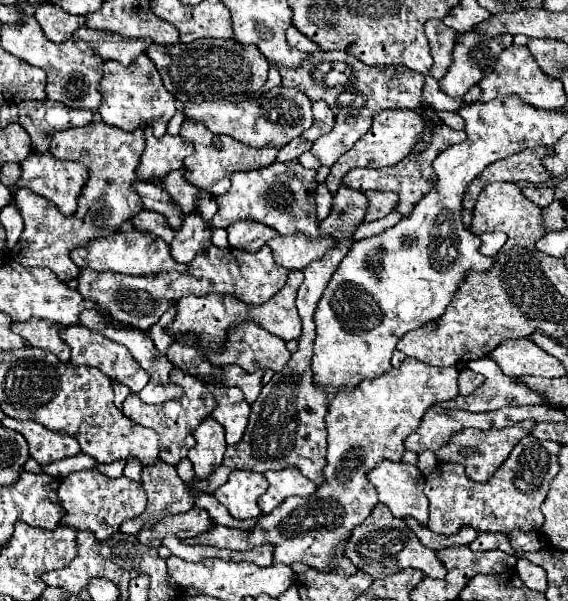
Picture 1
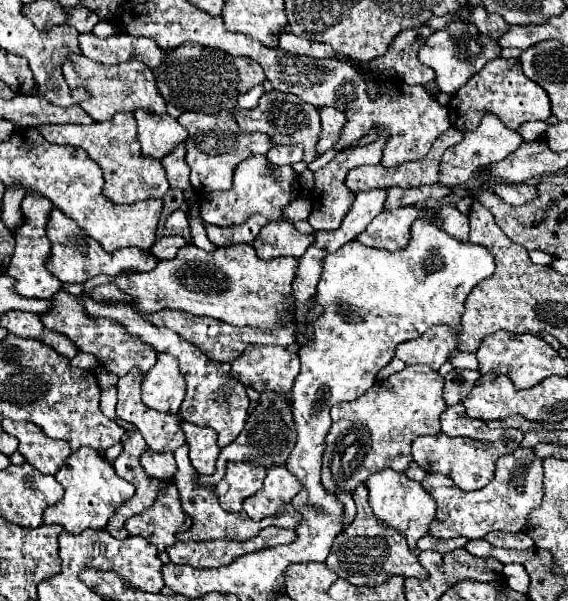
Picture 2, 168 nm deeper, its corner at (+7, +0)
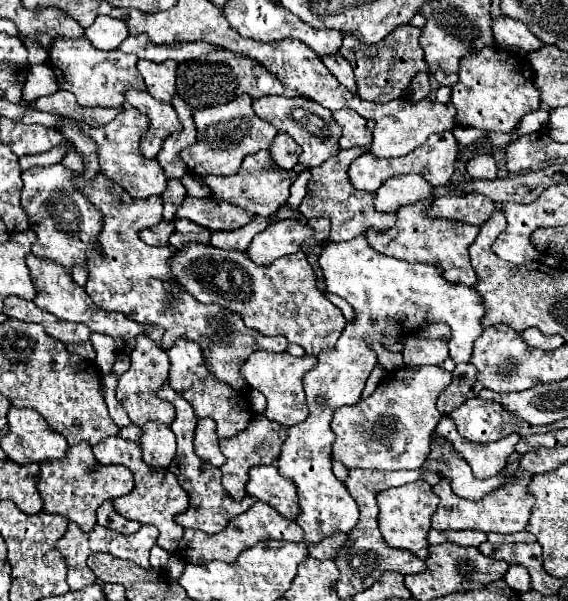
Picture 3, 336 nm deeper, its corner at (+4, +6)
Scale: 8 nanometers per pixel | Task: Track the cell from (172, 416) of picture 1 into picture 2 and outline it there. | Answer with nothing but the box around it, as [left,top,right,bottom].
[116,373,186,453]

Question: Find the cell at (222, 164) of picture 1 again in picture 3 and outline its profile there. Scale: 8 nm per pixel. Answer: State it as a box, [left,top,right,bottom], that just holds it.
[181,95,277,175]

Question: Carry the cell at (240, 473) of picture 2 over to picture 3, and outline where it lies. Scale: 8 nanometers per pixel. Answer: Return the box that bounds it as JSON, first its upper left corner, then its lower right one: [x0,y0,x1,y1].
[219,413,287,501]

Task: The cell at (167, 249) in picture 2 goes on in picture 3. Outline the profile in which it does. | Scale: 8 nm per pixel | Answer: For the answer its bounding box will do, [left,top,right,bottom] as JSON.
[139,221,173,245]

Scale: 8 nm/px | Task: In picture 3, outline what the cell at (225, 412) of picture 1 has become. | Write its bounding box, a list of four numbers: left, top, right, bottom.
[167,339,251,439]

